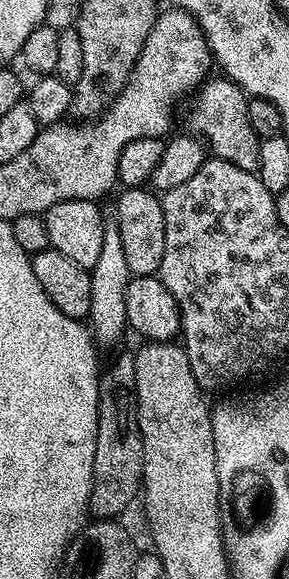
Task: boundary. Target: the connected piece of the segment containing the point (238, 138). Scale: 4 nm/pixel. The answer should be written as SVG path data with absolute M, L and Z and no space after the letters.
M212 77L201 83L195 94L191 96L187 130L197 137L203 137L215 158L230 161L238 165L238 169L256 172L261 136L256 135L250 125L249 96L245 95L244 90L231 79L216 78Z

